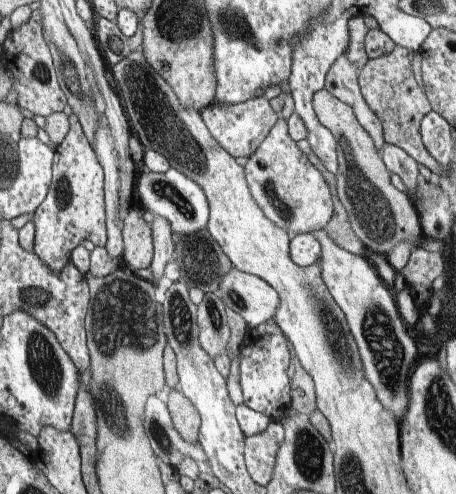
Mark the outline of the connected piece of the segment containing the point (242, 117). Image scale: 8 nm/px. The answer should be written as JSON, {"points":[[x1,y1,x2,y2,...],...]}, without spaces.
{"points":[[255,96,243,103,223,104,211,103,203,109,203,119,207,122,217,142,230,154,237,158,249,158,268,138,268,134,281,115,275,112,265,97]]}

